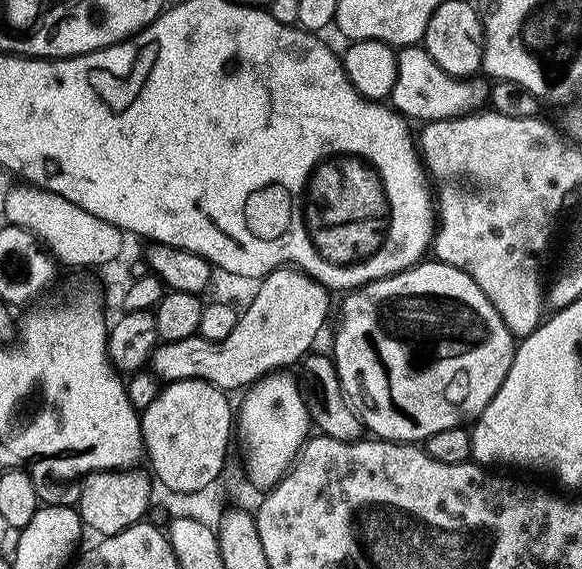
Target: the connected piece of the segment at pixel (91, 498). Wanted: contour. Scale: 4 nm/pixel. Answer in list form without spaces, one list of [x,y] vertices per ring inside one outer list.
[[[139,468],[104,469],[101,473],[89,473],[83,478],[78,489],[80,505],[78,512],[83,524],[100,533],[101,538],[113,537],[118,531],[130,527],[134,523],[145,520],[148,504],[152,501],[152,485],[154,481],[147,472],[139,473]]]

